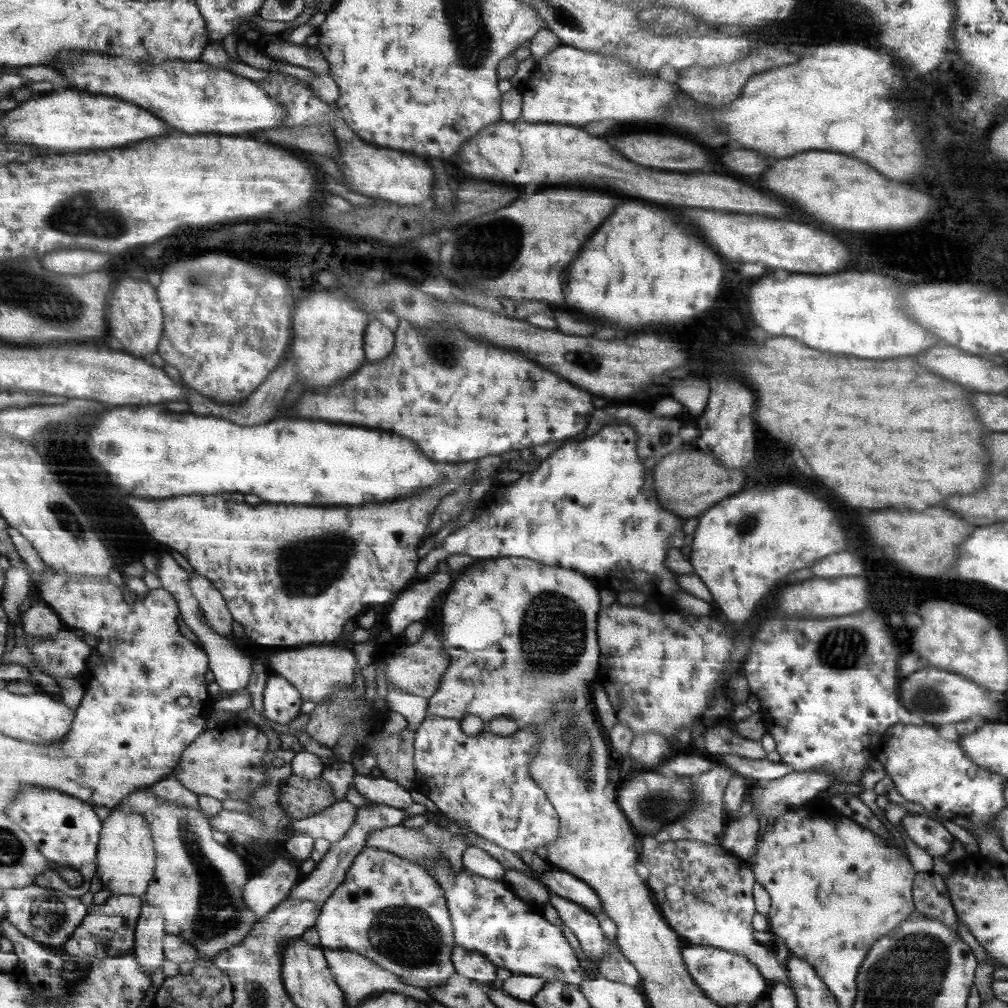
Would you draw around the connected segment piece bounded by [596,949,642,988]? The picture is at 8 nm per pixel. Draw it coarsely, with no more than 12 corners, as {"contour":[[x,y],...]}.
{"contour":[[619,949],[602,958],[598,975],[640,988],[640,972]]}

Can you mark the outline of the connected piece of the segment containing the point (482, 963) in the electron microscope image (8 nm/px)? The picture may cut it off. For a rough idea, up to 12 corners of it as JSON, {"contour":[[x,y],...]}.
{"contour":[[456,945],[456,972],[480,983],[497,980],[497,967],[480,952]]}

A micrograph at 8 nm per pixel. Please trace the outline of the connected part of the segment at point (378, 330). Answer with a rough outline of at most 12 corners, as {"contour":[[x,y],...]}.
{"contour":[[372,319],[366,357],[375,364],[396,348],[396,332]]}

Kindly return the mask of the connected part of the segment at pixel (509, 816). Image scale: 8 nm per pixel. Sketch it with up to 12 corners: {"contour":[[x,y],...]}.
{"contour":[[430,714],[415,790],[501,848],[549,849],[534,727],[470,735]]}

